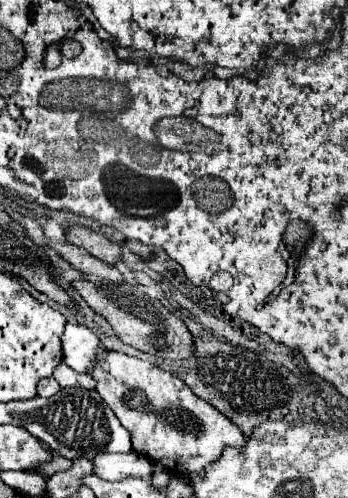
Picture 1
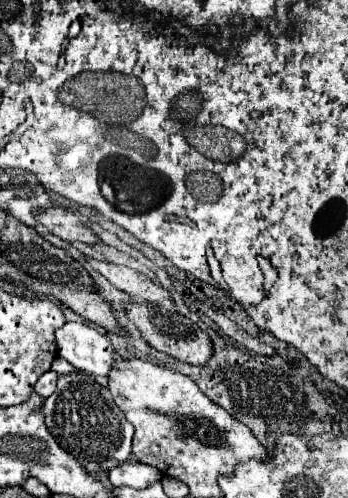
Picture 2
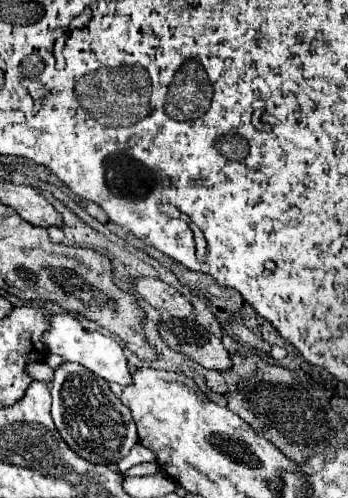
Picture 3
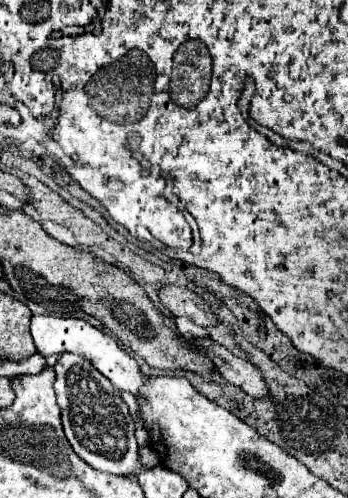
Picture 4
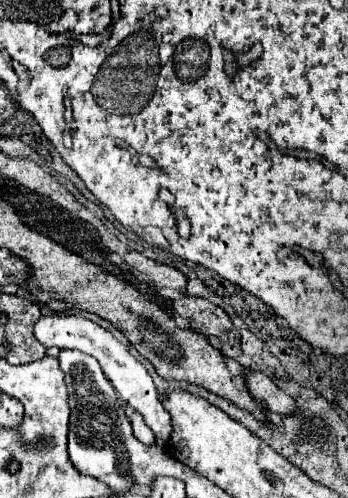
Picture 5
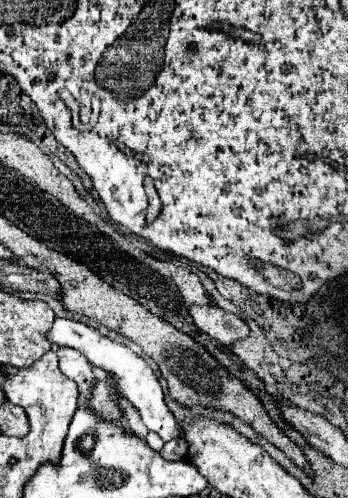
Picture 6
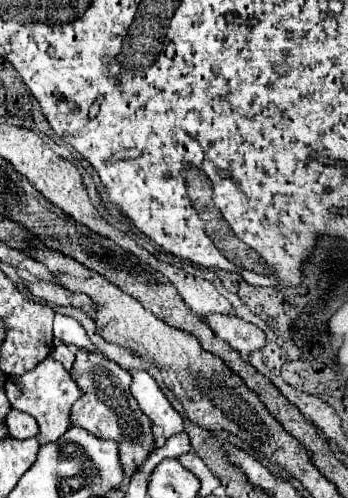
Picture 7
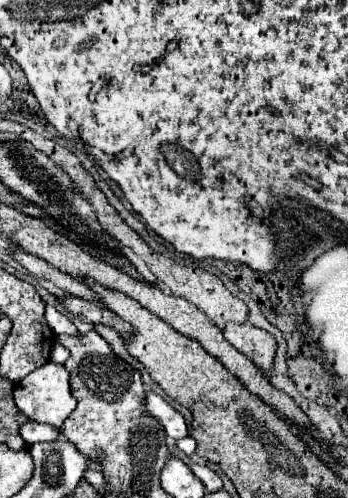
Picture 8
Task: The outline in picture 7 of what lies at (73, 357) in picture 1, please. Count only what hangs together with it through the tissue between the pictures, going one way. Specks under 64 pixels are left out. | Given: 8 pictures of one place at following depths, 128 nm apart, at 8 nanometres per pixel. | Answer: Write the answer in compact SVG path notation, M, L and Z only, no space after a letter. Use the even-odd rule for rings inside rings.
M56 314L56 318L54 318L54 338L64 342L66 346L76 346L76 348L82 348L88 352L98 352L98 348L92 344L86 330L82 328L82 324L78 320L62 316L62 314ZM128 370L132 374L132 392L140 404L140 410L152 420L154 426L162 428L164 438L182 432L182 416L170 406L166 396L162 394L156 380L146 370Z

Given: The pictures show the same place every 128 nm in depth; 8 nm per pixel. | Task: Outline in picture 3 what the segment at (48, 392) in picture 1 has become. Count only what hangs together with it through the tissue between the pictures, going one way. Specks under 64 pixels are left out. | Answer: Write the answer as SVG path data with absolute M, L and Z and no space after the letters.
M46 362L44 364L30 364L28 374L34 380L42 380L42 382L52 382L52 378L54 378L54 370Z

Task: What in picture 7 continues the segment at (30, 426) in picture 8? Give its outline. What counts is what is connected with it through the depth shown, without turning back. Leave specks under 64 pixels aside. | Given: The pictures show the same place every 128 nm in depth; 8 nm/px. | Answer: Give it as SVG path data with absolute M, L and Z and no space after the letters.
M12 408L6 416L6 428L8 428L8 434L10 438L32 438L36 432L38 432L38 424L36 420L26 414L26 412L20 412L16 408Z

